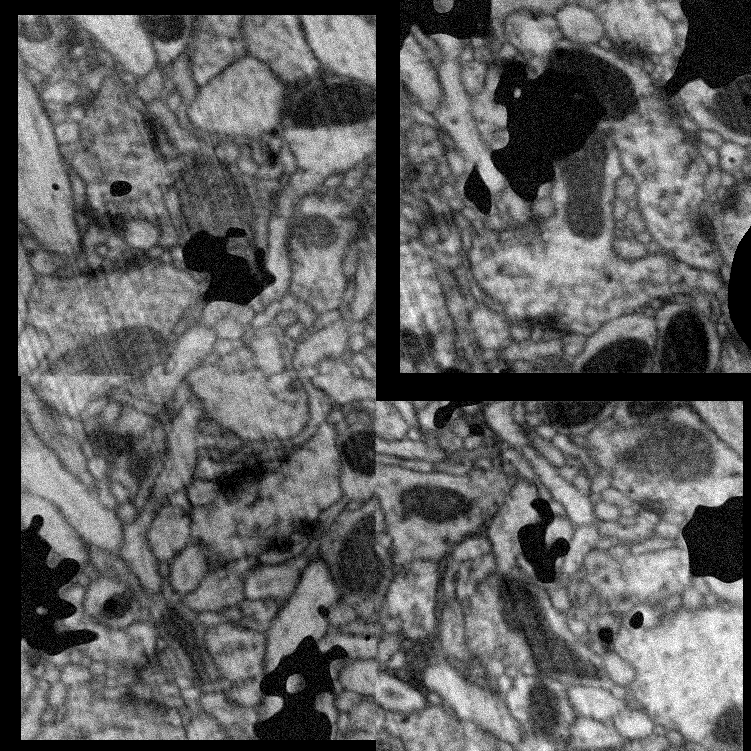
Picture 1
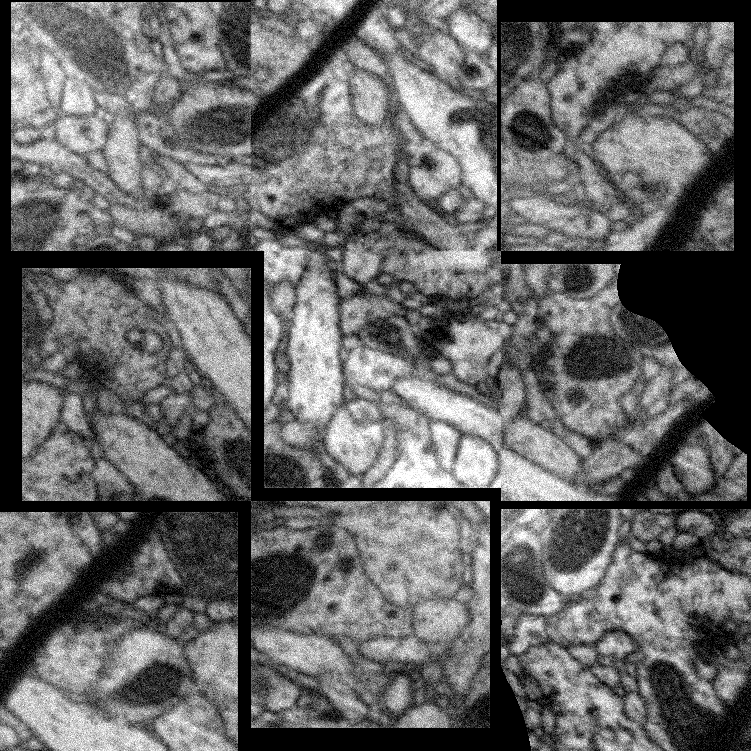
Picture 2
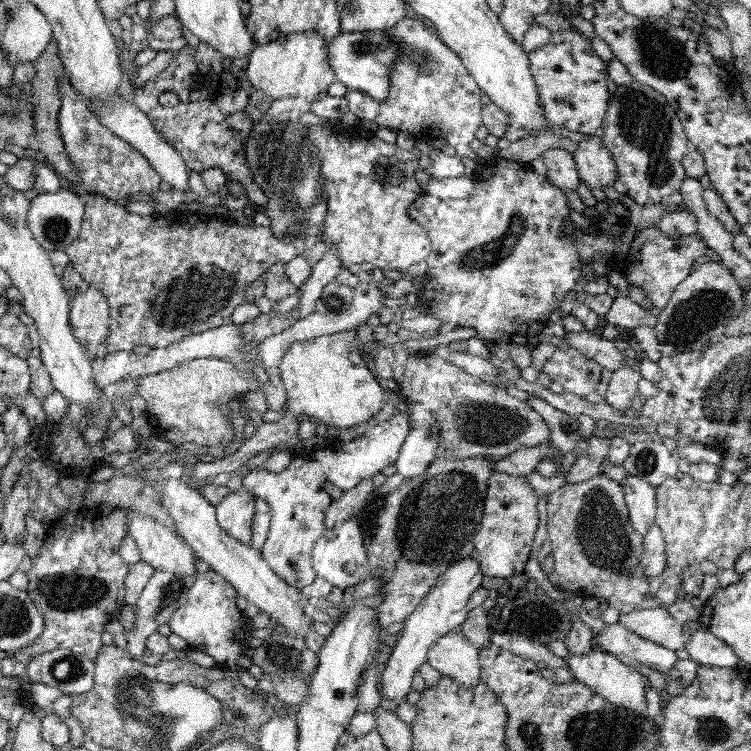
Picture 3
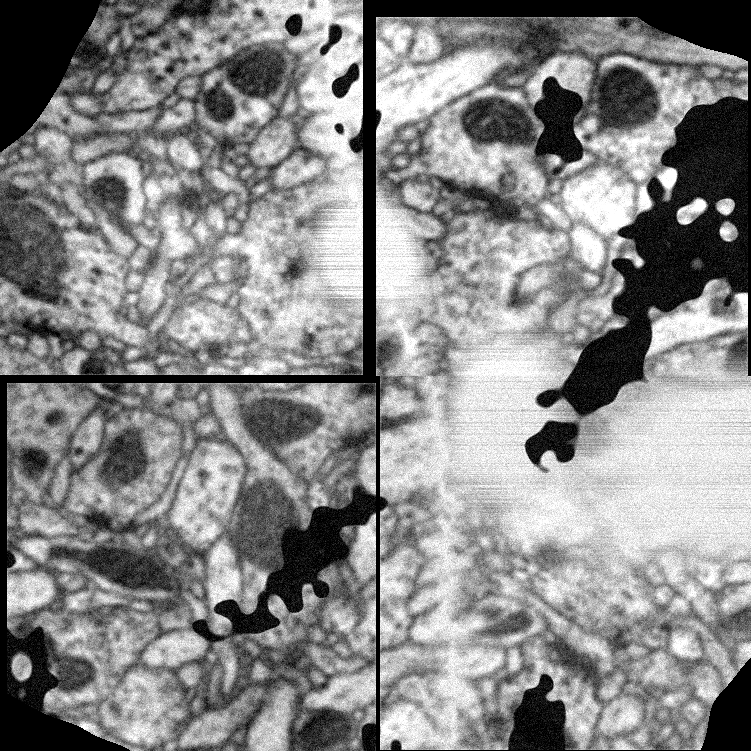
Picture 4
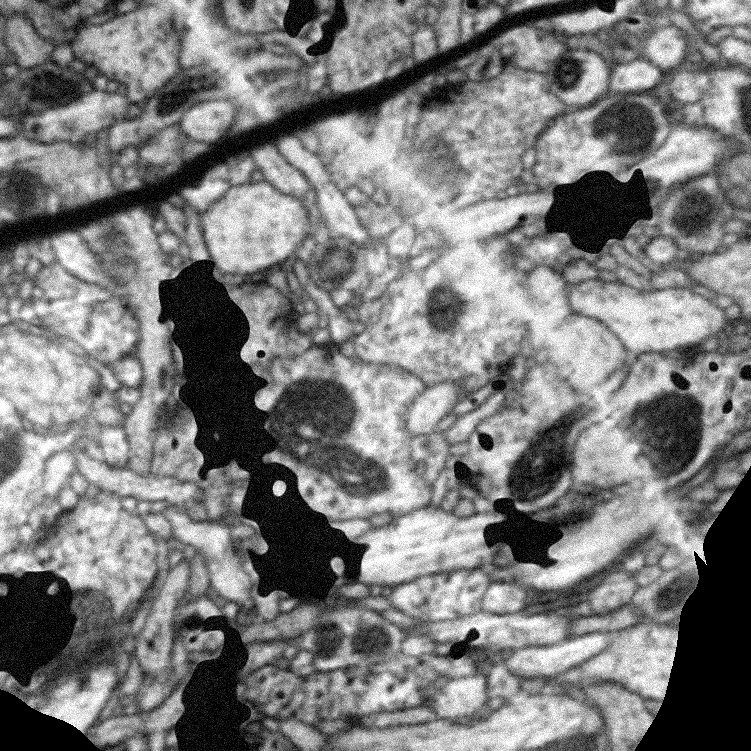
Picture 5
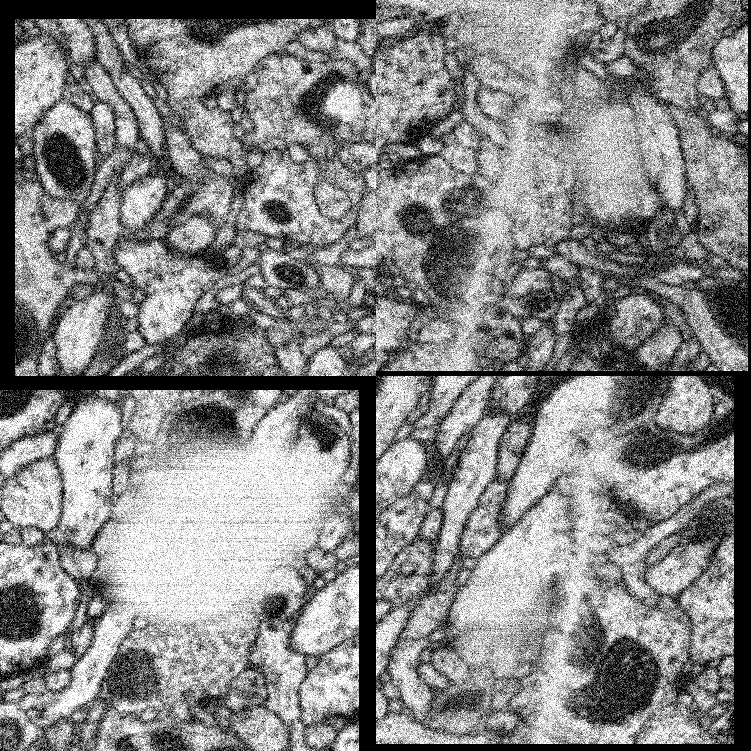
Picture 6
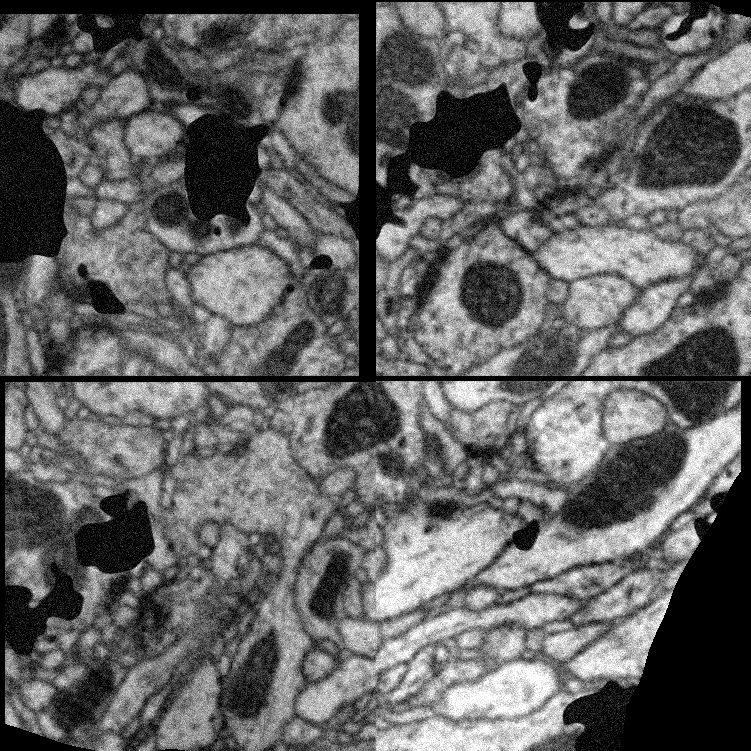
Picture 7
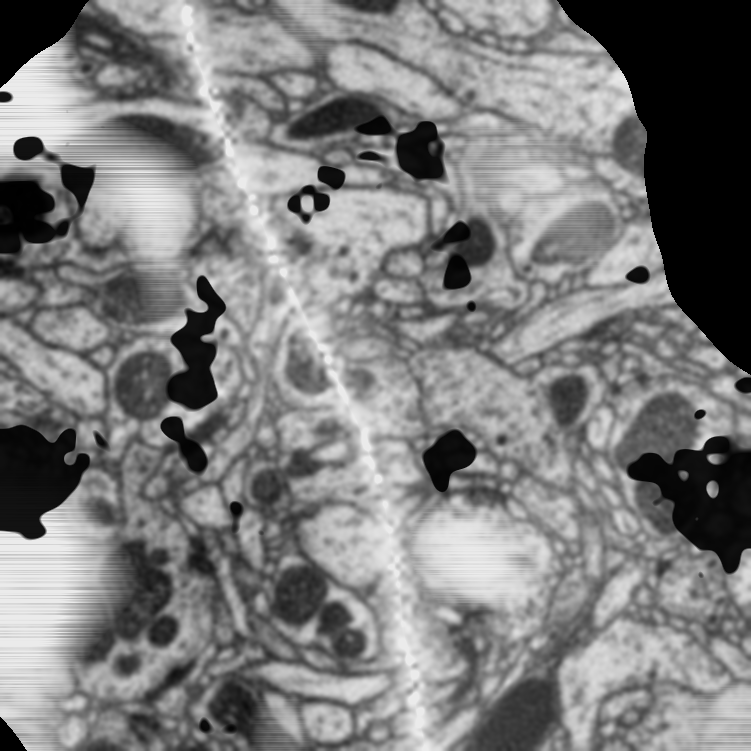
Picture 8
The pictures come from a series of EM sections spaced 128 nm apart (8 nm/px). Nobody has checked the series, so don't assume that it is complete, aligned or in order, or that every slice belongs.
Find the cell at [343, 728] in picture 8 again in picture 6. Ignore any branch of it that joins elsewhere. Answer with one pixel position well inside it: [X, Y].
[142, 201]

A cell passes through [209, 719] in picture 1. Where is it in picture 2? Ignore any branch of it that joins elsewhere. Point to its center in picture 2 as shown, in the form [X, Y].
[363, 264]

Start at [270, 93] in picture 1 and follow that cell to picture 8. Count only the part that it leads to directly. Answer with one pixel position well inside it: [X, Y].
[75, 329]

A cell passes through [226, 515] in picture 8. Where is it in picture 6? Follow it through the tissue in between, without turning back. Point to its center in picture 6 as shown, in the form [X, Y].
[115, 627]

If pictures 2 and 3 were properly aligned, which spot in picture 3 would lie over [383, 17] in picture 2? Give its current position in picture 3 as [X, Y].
[54, 371]

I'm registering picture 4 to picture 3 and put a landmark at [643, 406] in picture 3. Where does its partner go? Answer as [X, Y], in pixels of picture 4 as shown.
[120, 321]

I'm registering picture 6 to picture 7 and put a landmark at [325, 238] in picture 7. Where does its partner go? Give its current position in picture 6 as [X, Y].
[82, 23]

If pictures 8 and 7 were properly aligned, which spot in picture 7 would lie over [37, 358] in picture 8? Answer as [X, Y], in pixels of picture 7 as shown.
[602, 254]

